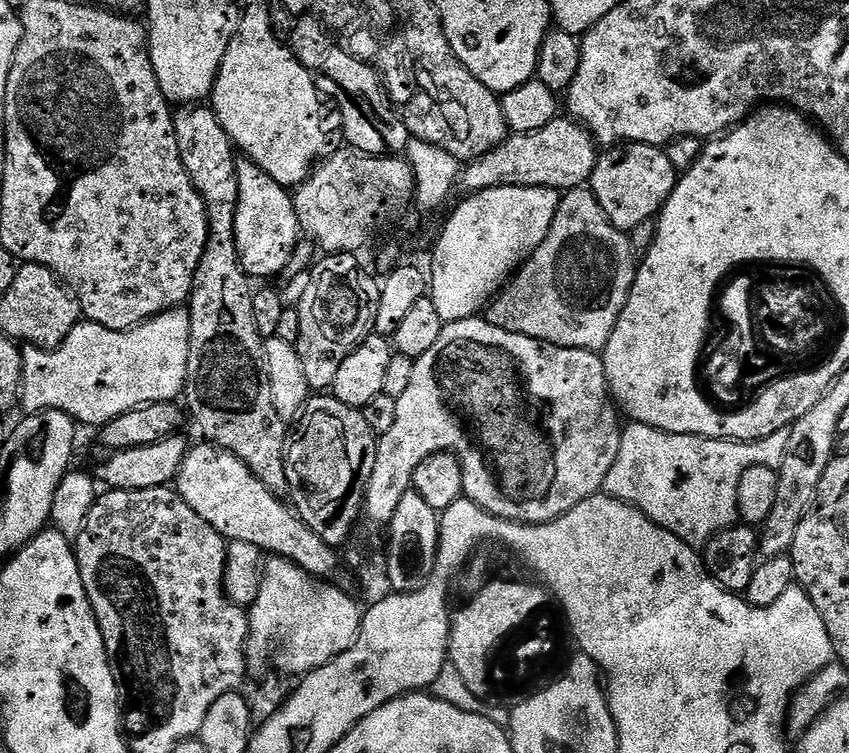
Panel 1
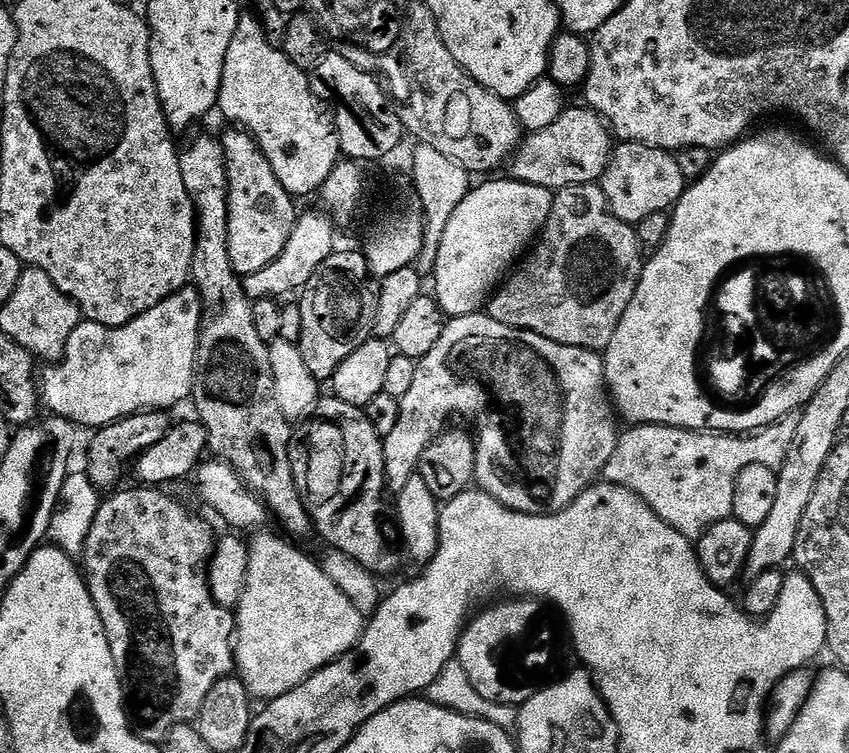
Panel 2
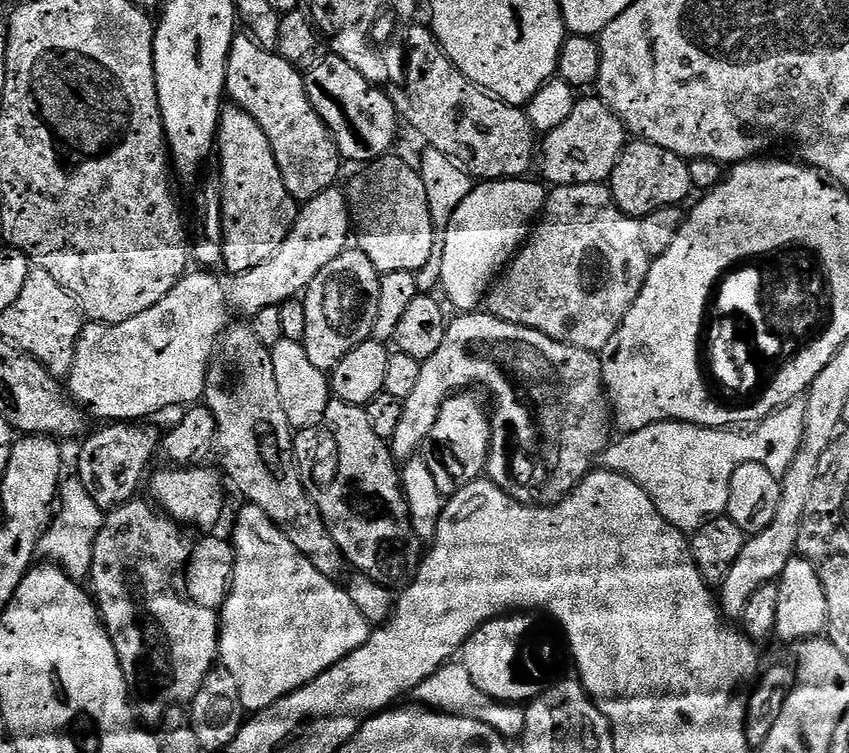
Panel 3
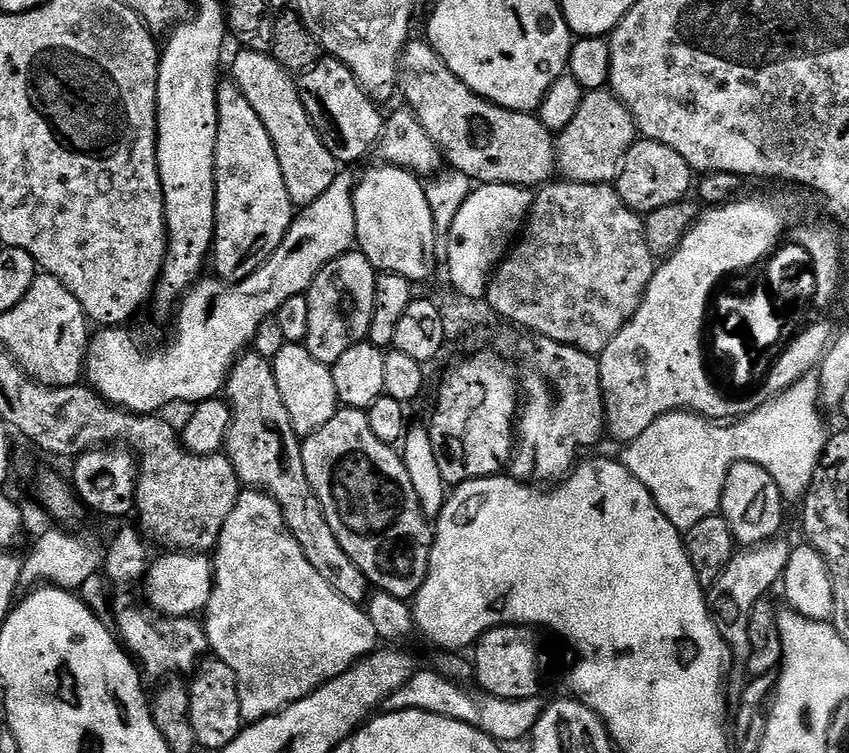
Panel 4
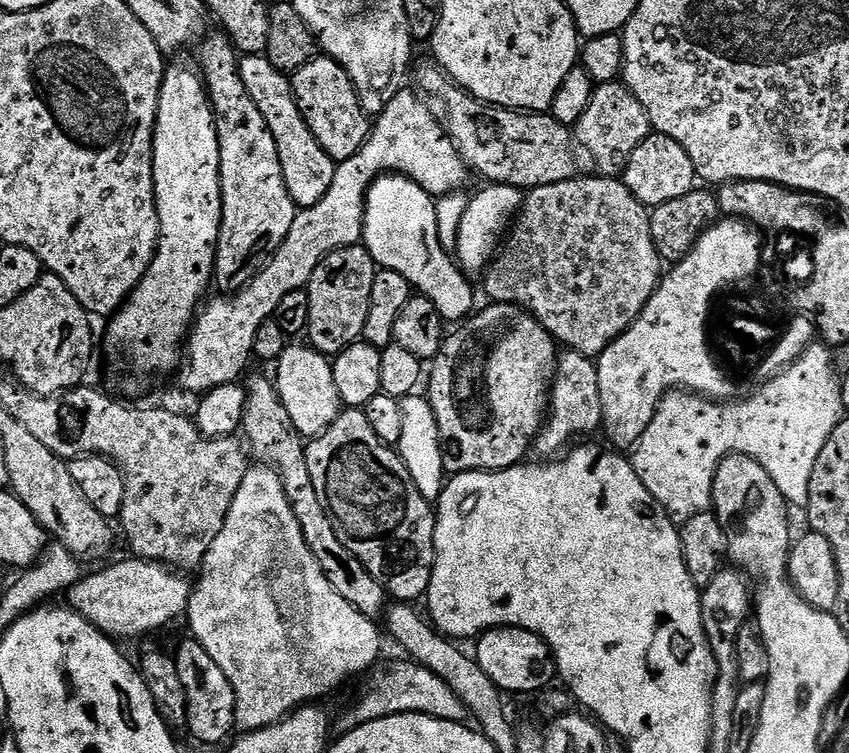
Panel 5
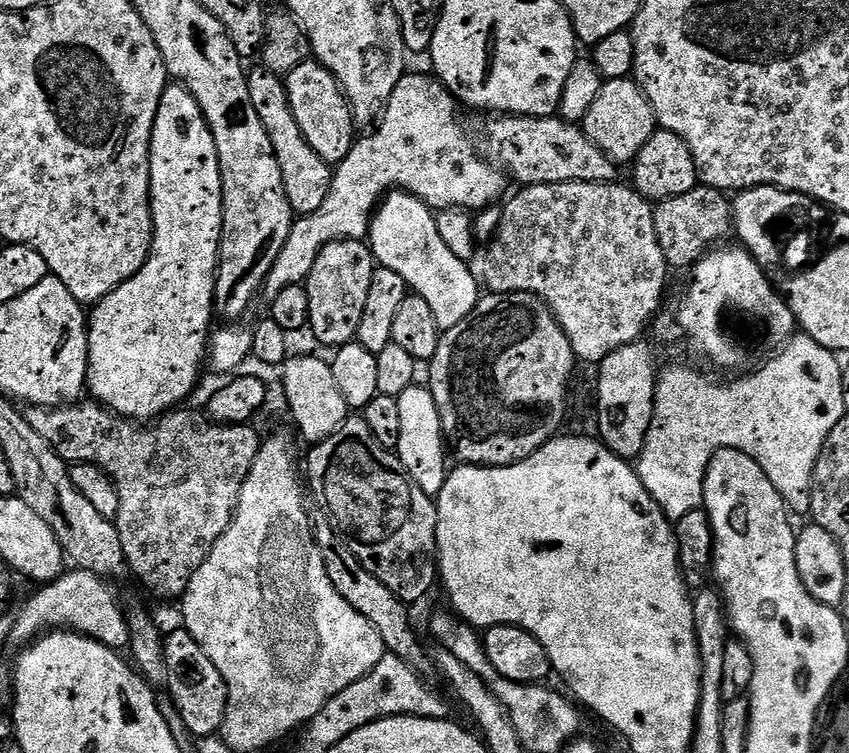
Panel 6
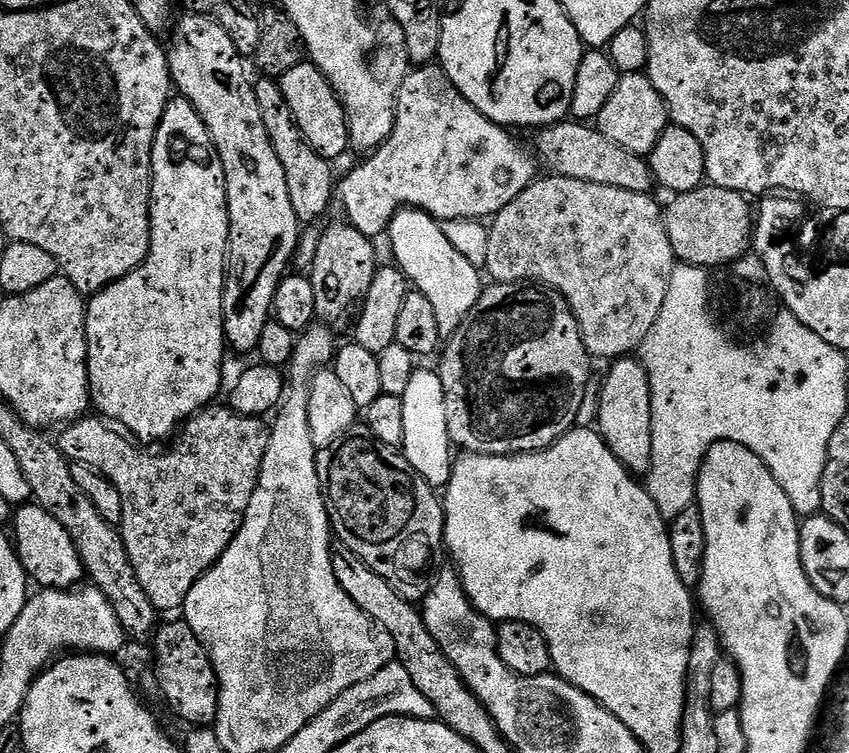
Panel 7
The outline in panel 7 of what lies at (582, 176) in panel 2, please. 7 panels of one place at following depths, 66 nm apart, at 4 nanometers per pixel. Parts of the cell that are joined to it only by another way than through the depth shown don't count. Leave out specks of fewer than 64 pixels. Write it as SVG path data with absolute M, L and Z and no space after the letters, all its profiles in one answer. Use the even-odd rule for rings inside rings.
M644 72L623 73L614 94L610 94L610 102L602 106L598 115L599 130L606 134L606 138L610 138L610 142L618 142L618 146L643 157L654 150L658 138L662 138L669 126L668 103Z

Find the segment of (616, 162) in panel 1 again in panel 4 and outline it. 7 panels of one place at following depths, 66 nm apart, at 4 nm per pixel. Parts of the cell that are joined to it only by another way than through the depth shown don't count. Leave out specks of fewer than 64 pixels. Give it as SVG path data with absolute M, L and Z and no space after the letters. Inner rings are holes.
M640 138L624 155L614 187L628 209L637 214L647 214L685 199L688 191L693 191L694 173L678 150L670 150L670 146L657 140Z

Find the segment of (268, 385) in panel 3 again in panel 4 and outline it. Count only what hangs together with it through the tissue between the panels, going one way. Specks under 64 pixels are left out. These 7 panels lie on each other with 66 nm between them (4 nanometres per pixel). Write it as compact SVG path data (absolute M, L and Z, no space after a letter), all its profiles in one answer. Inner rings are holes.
M248 350L233 363L226 381L226 403L232 411L232 425L226 441L226 455L234 466L241 485L267 492L282 510L282 518L290 534L302 546L306 562L342 594L351 604L363 605L370 595L366 574L350 562L350 554L338 546L334 530L324 517L322 506L306 478L302 462L302 440L296 435L286 414L282 394L278 394L278 382L274 378L272 361Z

